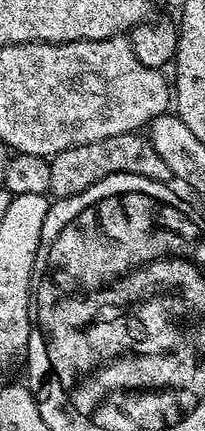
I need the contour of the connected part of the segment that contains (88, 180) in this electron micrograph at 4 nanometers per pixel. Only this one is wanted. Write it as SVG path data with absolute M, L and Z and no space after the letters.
M139 131L118 134L114 138L106 138L100 142L90 142L81 148L62 150L48 160L48 165L50 166L50 186L48 187L48 192L56 200L65 200L74 194L82 194L82 190L90 190L90 186L94 186L94 182L102 182L102 178L106 178L110 174L138 174L142 178L165 182L173 179L170 166L166 166L166 162L162 162L162 157L158 155L158 150L154 150L149 140L141 135Z

